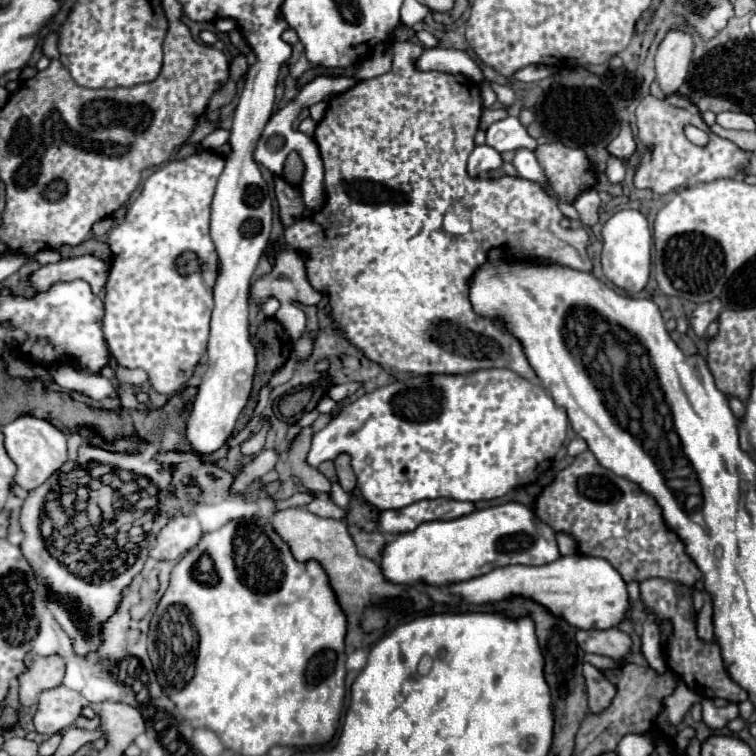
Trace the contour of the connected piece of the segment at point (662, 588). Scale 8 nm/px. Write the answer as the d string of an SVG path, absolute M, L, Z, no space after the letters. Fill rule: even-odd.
M653 577L645 579L641 583L641 599L647 605L647 611L655 611L661 619L671 619L673 621L673 639L669 645L663 647L663 653L667 655L667 665L685 679L687 687L707 699L711 697L721 697L731 703L741 703L747 699L747 691L739 687L729 673L725 671L721 649L717 641L703 641L697 637L697 621L695 621L695 609L691 603L691 587L685 587L681 583Z

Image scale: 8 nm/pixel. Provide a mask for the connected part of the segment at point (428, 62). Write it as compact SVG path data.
M433 47L425 49L425 53L417 59L417 69L423 71L441 71L441 73L461 73L475 83L483 81L483 73L479 65L469 57L467 51L459 49L443 49L443 47Z

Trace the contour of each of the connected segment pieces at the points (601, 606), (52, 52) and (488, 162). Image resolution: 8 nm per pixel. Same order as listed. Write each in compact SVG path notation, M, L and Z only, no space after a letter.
M579 553L561 557L541 567L527 565L499 567L465 583L449 585L449 589L475 605L495 603L511 595L531 597L537 599L537 603L545 603L545 607L553 607L557 615L565 615L565 619L569 619L569 623L573 623L573 627L577 629L605 631L617 627L621 621L627 619L627 613L631 609L627 583L619 575L619 571L613 569L613 565L607 559L587 557Z
M49 33L43 41L43 53L49 57L49 59L59 59L59 51L57 51L57 35L55 33Z
M477 145L469 155L469 175L477 177L481 173L487 173L491 169L497 169L499 163L503 163L501 155L489 147L489 145Z

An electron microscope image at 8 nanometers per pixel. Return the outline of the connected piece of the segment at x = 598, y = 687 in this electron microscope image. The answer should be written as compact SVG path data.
M591 663L583 665L583 673L585 673L585 681L587 681L589 709L591 709L591 713L601 713L611 703L613 683L603 675L601 669L593 667Z

